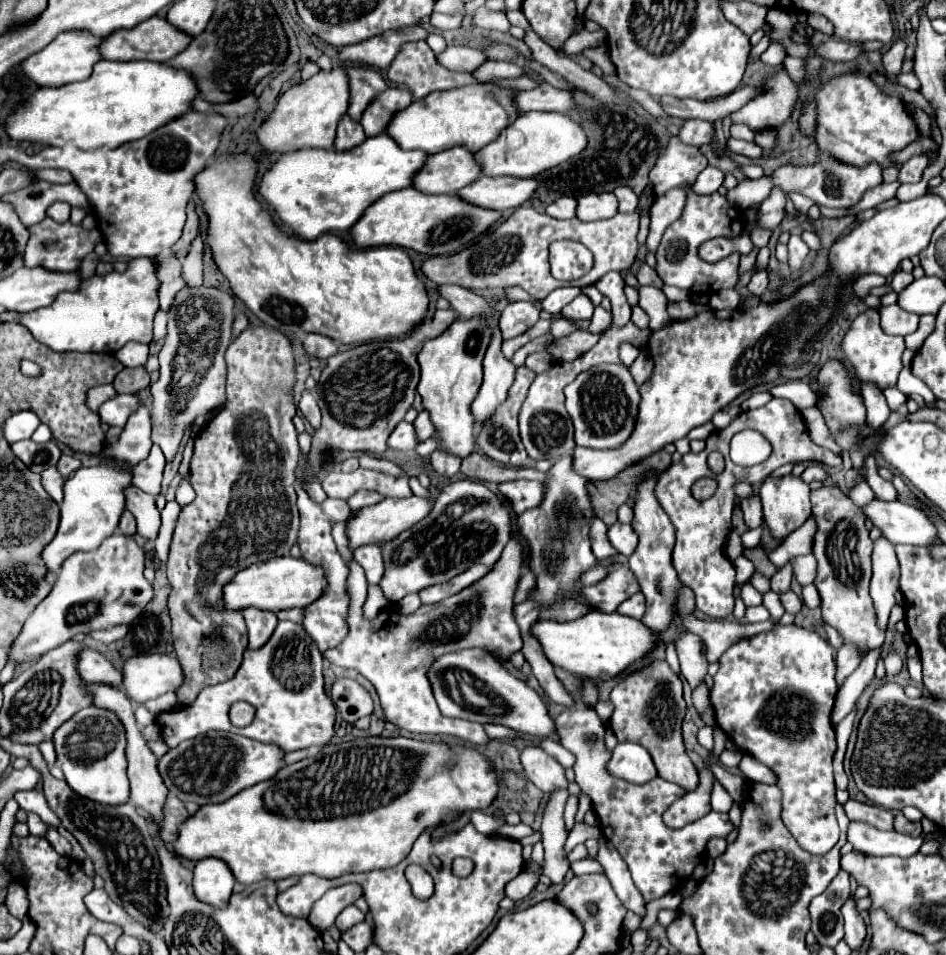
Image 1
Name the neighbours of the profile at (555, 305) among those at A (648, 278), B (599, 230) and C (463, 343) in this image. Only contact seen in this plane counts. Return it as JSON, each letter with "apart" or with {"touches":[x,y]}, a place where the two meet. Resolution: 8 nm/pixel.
{"A":"apart","B":{"touches":[550,292]},"C":"apart"}

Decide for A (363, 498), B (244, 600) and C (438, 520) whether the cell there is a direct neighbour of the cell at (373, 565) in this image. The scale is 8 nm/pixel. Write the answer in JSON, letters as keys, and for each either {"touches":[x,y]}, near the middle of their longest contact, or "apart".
{"A":"apart","B":"apart","C":{"touches":[383,562]}}

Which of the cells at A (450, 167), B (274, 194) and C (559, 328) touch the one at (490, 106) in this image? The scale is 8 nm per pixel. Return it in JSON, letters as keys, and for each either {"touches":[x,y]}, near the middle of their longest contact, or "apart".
{"A":{"touches":[451,148]},"B":{"touches":[403,148]},"C":"apart"}

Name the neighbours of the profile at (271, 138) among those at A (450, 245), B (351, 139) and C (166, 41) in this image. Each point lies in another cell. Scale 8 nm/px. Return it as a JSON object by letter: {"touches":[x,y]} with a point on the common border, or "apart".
{"A":"apart","B":{"touches":[336,129]},"C":"apart"}

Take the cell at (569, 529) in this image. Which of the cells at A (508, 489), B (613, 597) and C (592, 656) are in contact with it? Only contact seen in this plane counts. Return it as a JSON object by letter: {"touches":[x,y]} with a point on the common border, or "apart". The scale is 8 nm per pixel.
{"A":{"touches":[535,506]},"B":{"touches":[583,599]},"C":{"touches":[565,620]}}

